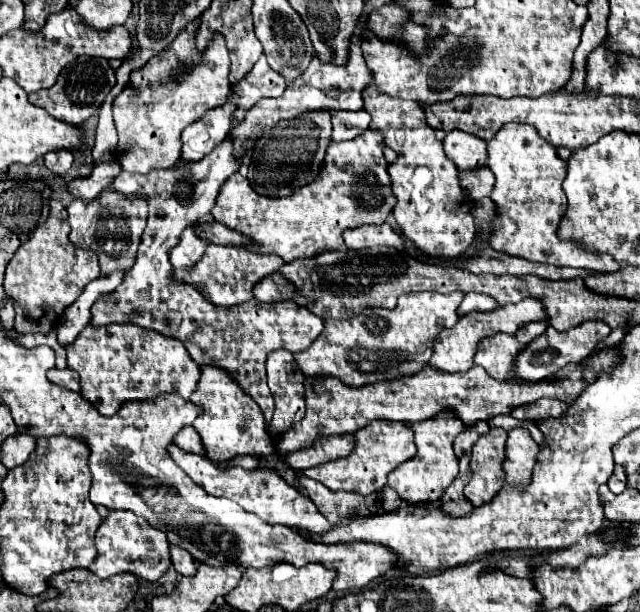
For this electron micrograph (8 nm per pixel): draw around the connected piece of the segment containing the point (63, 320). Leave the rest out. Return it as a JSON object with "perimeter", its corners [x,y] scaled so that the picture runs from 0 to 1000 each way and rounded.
{"perimeter":[[[177,444],[167,454],[152,454],[136,464],[130,480],[92,520],[89,549],[92,549],[95,565],[105,565],[120,552],[120,546],[139,529],[139,520],[142,520],[139,507],[142,507],[142,497],[148,493],[148,487],[155,487],[155,480],[167,480],[167,477],[180,474],[180,467],[186,467],[192,448],[195,444]]]}

